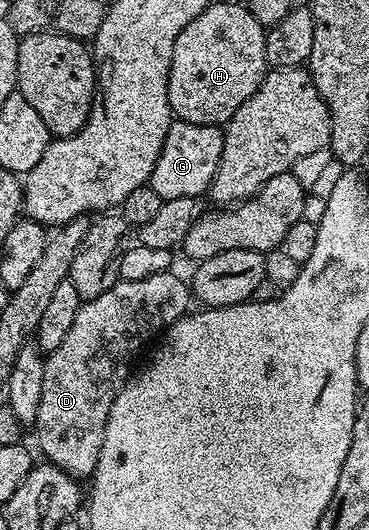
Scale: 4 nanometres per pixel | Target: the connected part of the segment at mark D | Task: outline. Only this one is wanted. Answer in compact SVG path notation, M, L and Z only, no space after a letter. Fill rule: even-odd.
M165 270L156 276L148 276L145 280L119 280L115 286L108 288L108 292L100 292L100 296L83 302L76 312L76 320L72 320L72 328L68 328L68 333L64 335L60 348L45 355L44 384L40 388L40 412L36 412L32 433L38 437L38 446L46 457L43 459L49 465L60 468L79 480L89 479L93 475L100 460L100 448L104 444L108 412L118 391L122 389L122 383L130 381L132 377L130 365L133 364L134 357L191 309L191 287L187 279L185 282L180 275L174 273Z

